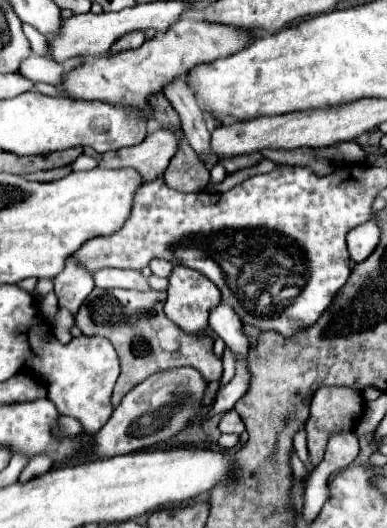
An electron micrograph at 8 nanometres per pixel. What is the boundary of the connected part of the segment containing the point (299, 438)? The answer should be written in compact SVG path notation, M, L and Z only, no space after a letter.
M300 428L296 434L294 434L294 450L298 454L298 458L308 466L308 470L312 472L312 464L308 464L308 452L306 452L306 430Z

